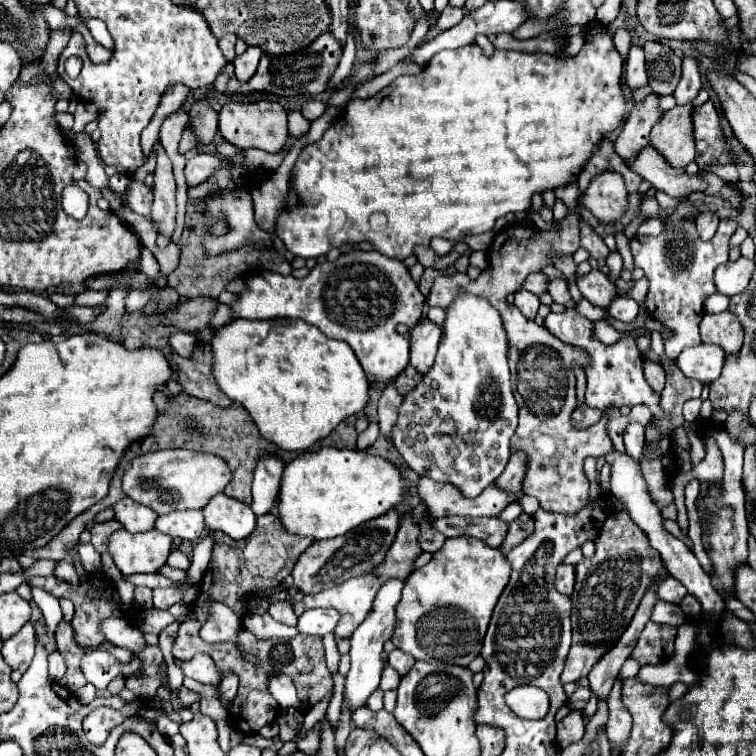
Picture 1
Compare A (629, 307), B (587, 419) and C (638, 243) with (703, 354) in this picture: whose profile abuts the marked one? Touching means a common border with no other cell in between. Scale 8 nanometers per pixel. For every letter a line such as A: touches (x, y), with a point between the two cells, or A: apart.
A: apart
B: apart
C: touches (686, 347)

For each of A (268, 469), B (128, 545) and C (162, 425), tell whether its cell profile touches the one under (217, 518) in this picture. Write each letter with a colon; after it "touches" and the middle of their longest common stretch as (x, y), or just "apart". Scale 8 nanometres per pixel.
A: touches (253, 511)
B: apart
C: touches (236, 499)

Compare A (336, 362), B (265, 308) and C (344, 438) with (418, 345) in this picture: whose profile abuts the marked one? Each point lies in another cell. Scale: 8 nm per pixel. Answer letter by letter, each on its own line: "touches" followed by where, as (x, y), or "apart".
A: apart
B: touches (409, 341)
C: apart

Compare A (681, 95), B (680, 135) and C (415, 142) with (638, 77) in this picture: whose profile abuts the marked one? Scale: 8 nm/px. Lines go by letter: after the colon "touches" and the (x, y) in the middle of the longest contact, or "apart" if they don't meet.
A: apart
B: apart
C: touches (621, 79)

